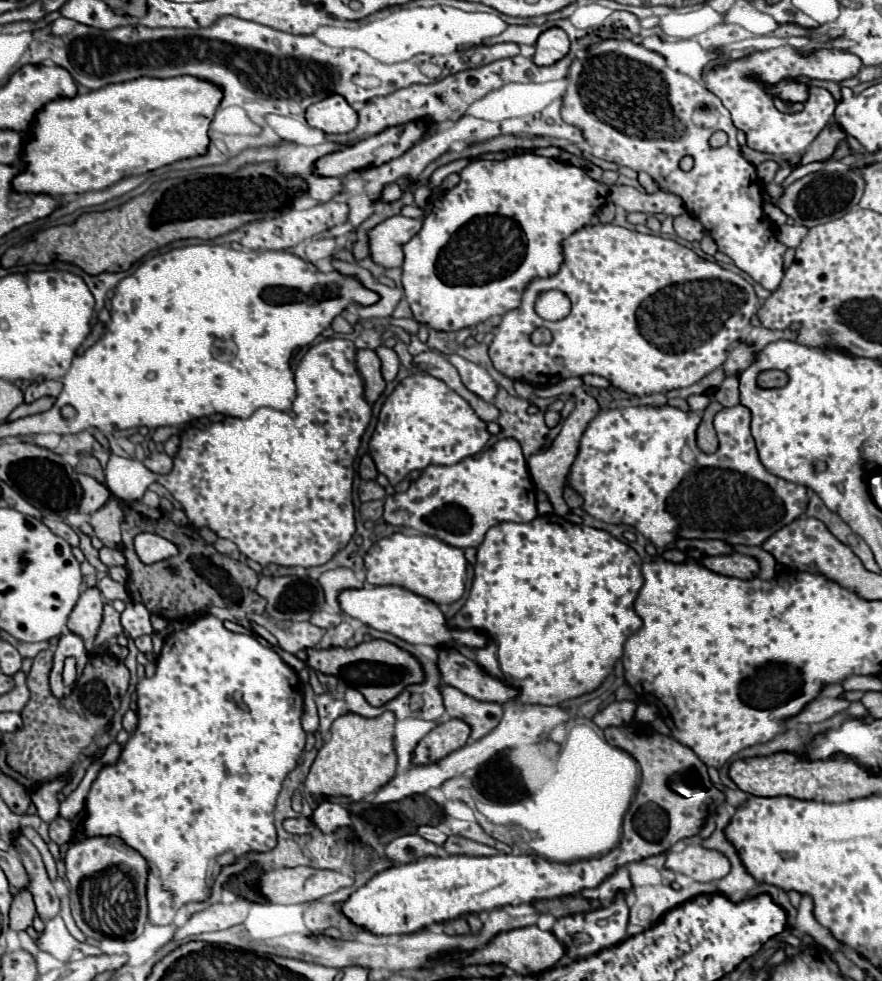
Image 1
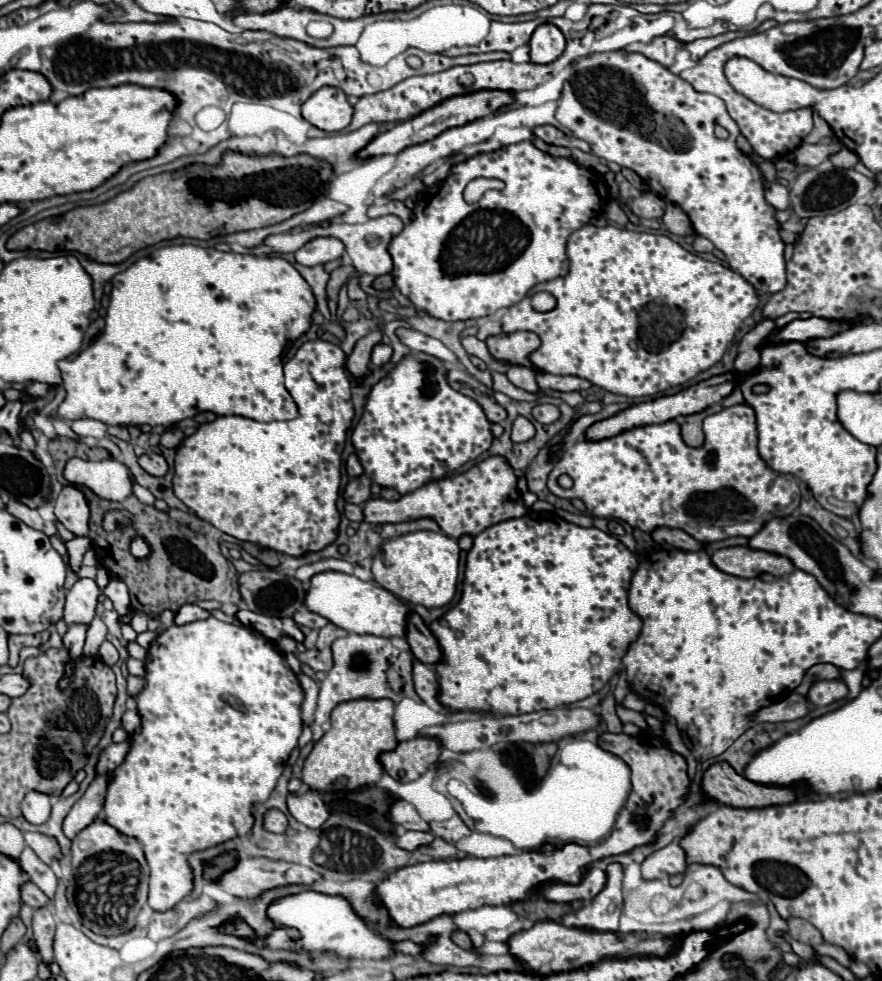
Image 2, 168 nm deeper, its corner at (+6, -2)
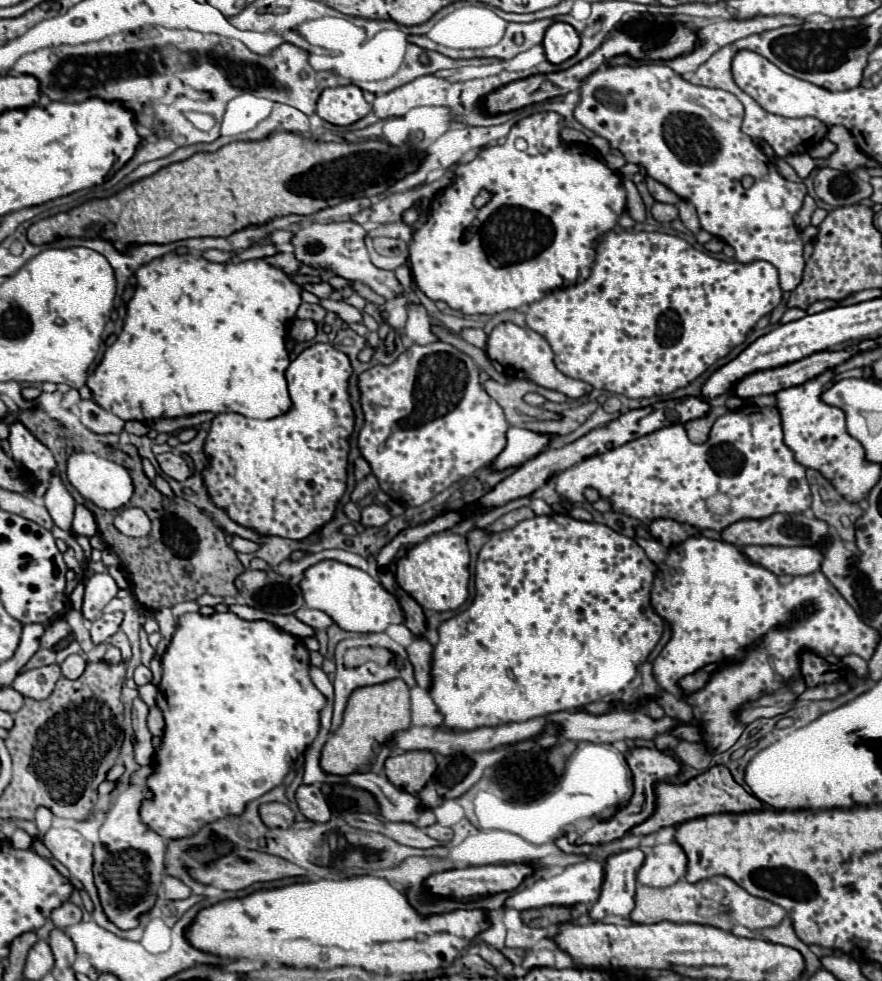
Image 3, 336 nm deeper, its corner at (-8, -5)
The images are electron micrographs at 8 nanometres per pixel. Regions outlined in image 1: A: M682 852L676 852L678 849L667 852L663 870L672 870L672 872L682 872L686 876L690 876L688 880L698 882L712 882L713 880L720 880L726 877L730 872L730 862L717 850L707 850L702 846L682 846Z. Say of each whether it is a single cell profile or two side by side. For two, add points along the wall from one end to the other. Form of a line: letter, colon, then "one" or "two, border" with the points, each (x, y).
A: one

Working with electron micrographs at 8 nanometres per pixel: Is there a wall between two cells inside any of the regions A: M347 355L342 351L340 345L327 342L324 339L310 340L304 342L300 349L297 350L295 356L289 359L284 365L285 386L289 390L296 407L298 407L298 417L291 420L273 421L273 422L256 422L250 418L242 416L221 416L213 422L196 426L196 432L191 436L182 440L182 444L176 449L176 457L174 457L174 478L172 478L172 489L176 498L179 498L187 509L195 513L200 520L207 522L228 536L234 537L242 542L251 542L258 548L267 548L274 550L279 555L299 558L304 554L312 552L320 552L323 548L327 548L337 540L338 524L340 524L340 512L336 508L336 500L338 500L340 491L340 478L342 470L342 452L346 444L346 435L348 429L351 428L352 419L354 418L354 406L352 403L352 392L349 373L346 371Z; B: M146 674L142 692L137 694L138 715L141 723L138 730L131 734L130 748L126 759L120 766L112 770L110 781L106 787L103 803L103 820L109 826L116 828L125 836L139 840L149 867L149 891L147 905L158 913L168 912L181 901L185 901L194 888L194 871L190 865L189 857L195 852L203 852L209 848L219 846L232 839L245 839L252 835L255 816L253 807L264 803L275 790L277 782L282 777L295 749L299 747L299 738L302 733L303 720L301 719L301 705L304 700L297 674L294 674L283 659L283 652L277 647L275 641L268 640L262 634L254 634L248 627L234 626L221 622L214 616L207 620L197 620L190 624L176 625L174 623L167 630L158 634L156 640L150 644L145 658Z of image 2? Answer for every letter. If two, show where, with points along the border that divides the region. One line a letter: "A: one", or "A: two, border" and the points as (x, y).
A: one
B: one

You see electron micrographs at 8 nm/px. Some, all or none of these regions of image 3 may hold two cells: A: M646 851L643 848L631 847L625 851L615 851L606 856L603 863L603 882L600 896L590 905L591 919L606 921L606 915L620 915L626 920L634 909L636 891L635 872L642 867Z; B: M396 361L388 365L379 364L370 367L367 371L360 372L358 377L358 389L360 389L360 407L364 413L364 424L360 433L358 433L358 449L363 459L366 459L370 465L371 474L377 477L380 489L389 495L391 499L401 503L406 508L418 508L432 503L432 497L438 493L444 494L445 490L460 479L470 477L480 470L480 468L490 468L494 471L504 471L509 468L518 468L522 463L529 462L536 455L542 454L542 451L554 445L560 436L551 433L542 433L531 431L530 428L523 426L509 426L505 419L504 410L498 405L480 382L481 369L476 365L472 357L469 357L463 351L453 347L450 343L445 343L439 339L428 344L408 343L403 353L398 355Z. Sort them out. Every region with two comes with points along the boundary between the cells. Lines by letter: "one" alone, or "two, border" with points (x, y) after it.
A: one
B: two, border (509, 426), (505, 432), (506, 441), (503, 449), (487, 465)

